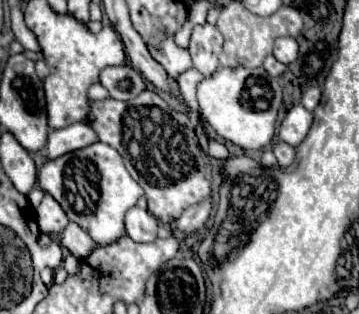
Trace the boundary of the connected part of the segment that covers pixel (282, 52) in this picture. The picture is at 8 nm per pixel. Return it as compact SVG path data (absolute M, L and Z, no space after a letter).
M284 36L284 38L278 38L274 42L274 56L280 62L290 64L296 60L296 54L298 54L298 42L292 36Z

